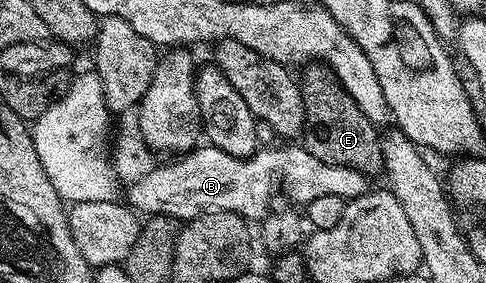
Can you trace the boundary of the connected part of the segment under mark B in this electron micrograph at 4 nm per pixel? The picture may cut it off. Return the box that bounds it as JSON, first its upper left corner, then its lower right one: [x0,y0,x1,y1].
[127,144,369,220]

